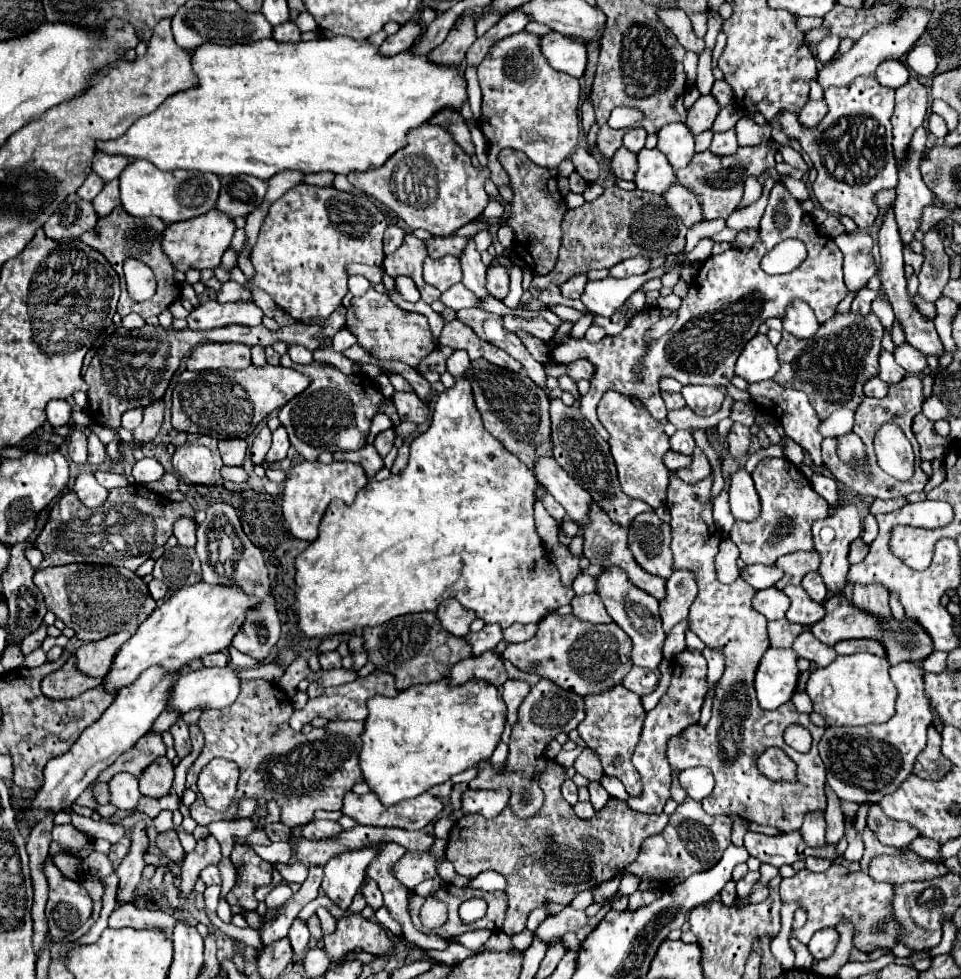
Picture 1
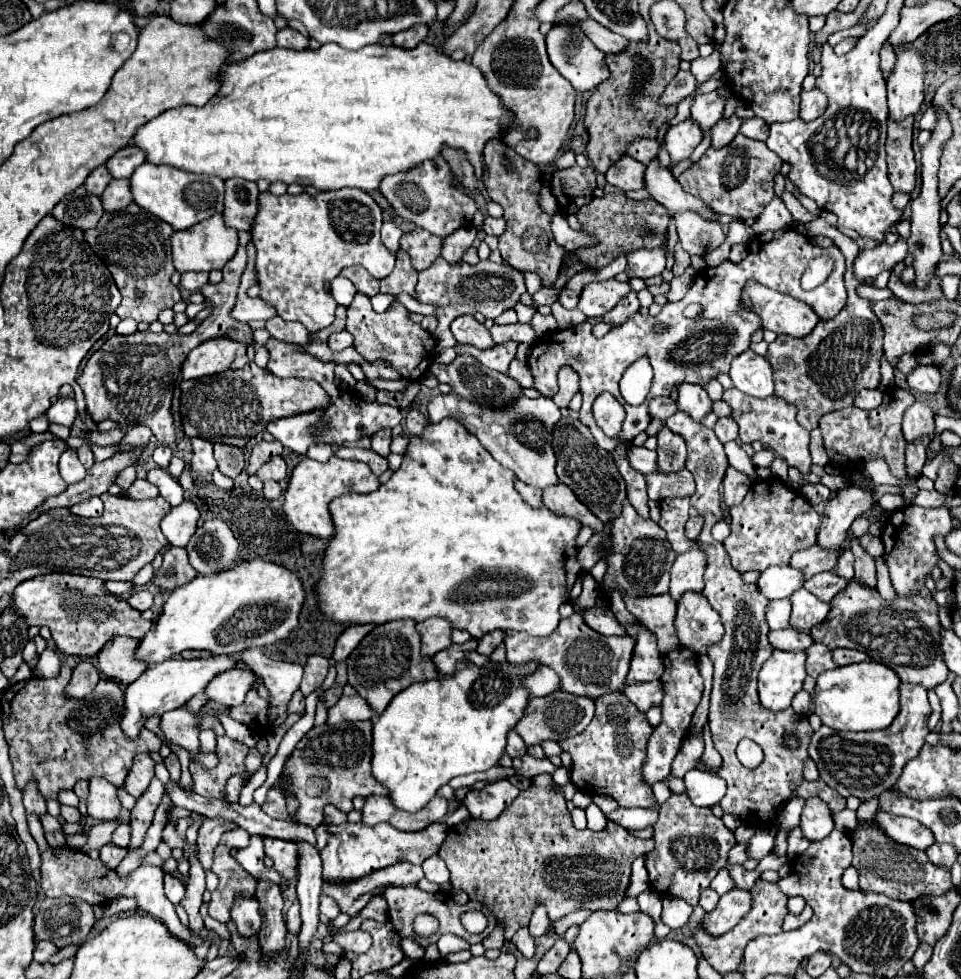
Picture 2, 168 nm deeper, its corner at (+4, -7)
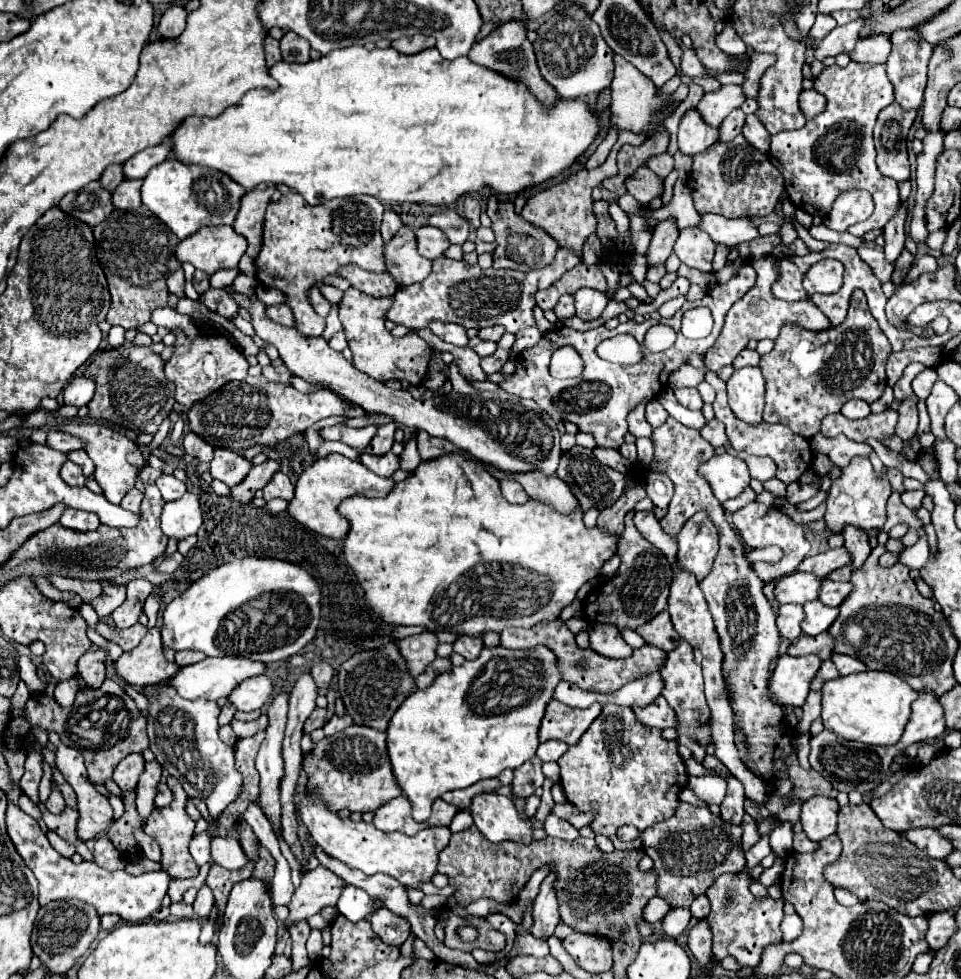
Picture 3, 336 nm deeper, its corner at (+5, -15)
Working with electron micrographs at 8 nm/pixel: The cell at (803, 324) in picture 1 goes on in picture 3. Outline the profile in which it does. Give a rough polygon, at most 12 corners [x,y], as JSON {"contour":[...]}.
{"contour":[[772,256],[752,258],[756,284],[728,310],[704,356],[716,372],[750,338],[776,338],[786,324],[830,328],[810,302],[772,296]]}

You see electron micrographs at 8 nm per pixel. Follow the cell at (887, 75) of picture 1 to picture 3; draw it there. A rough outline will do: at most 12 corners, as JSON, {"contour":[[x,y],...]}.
{"contour":[[886,34],[862,38],[850,52],[870,64],[886,64],[890,38]]}

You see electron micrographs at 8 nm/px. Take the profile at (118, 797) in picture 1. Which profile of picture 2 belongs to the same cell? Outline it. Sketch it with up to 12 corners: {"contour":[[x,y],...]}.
{"contour":[[91,778],[87,816],[117,820],[117,788]]}

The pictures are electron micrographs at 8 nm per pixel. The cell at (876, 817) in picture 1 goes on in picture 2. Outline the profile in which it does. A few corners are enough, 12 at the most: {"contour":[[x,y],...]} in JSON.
{"contour":[[879,810],[875,820],[899,844],[927,850],[935,844],[919,820]]}

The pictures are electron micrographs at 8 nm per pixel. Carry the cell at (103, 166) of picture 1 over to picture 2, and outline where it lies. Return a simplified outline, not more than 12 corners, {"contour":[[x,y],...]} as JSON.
{"contour":[[127,146],[107,160],[113,178],[131,178],[145,152]]}

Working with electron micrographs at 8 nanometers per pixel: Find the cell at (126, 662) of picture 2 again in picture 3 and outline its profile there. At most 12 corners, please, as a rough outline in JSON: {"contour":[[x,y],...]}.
{"contour":[[158,628],[112,662],[130,686],[158,684],[180,668],[164,658]]}

